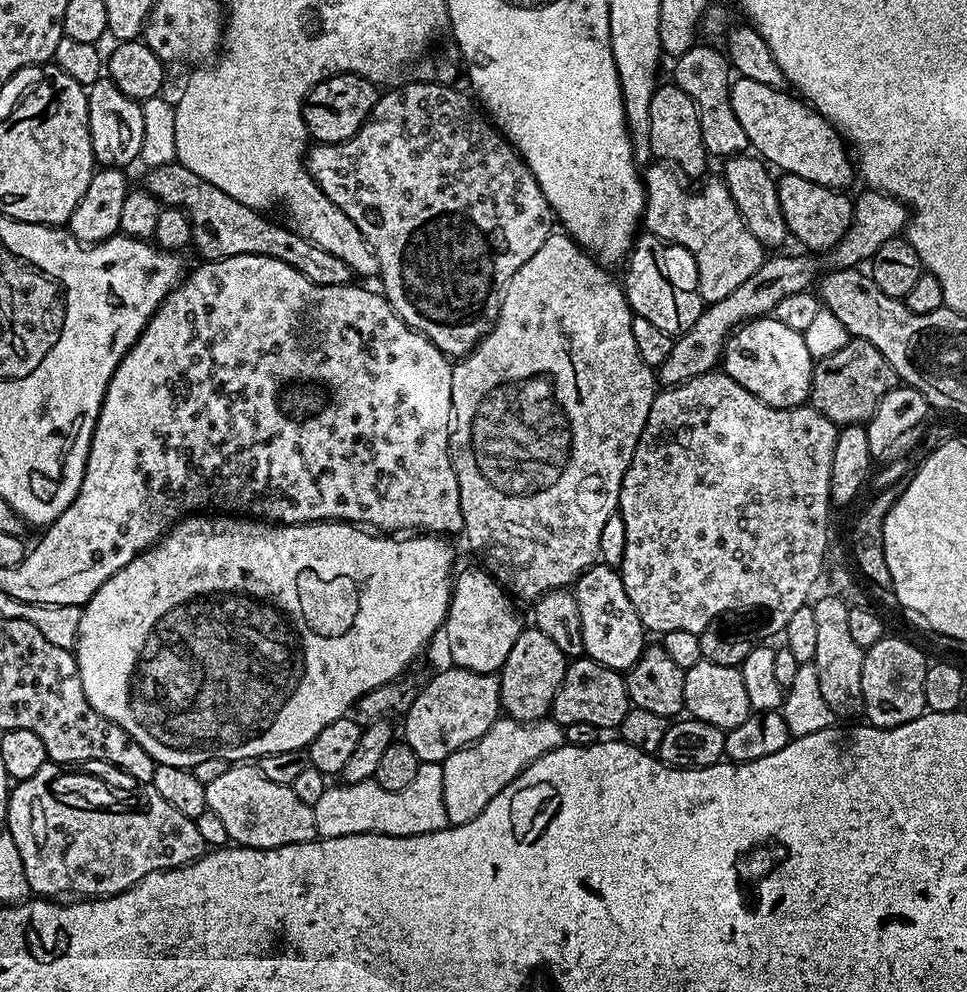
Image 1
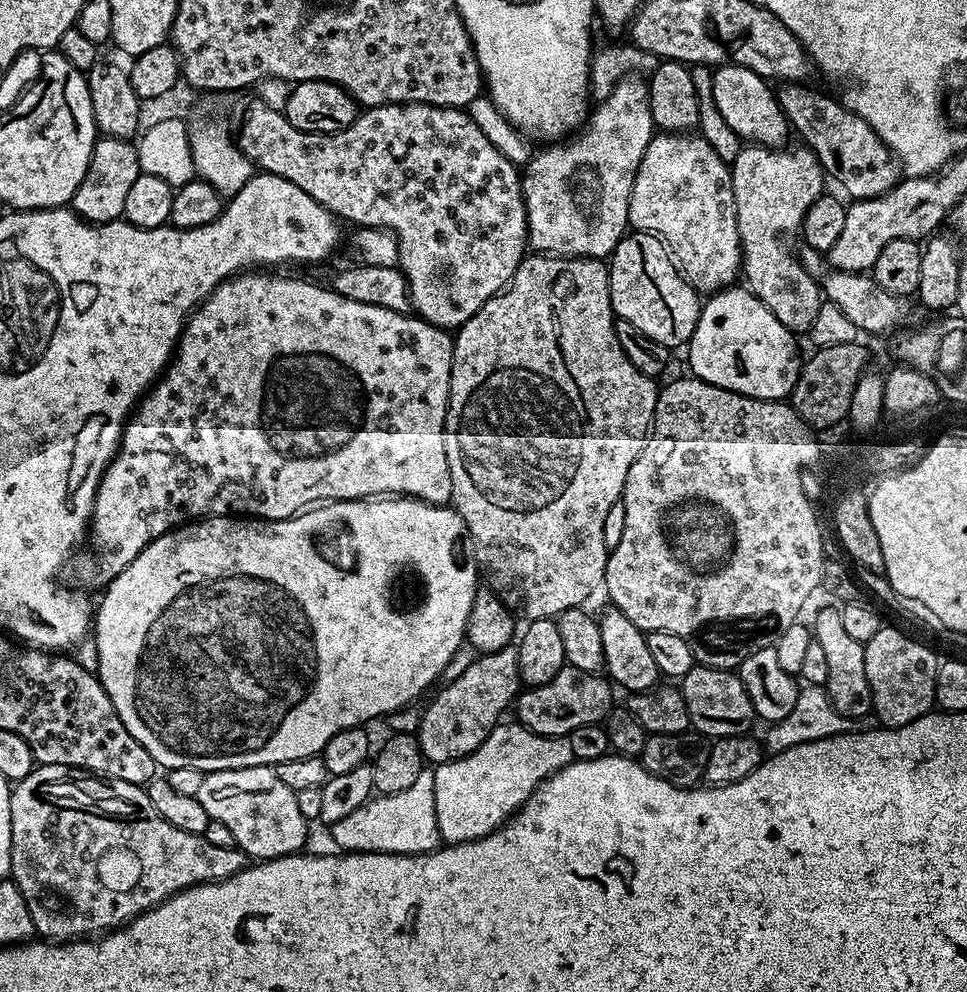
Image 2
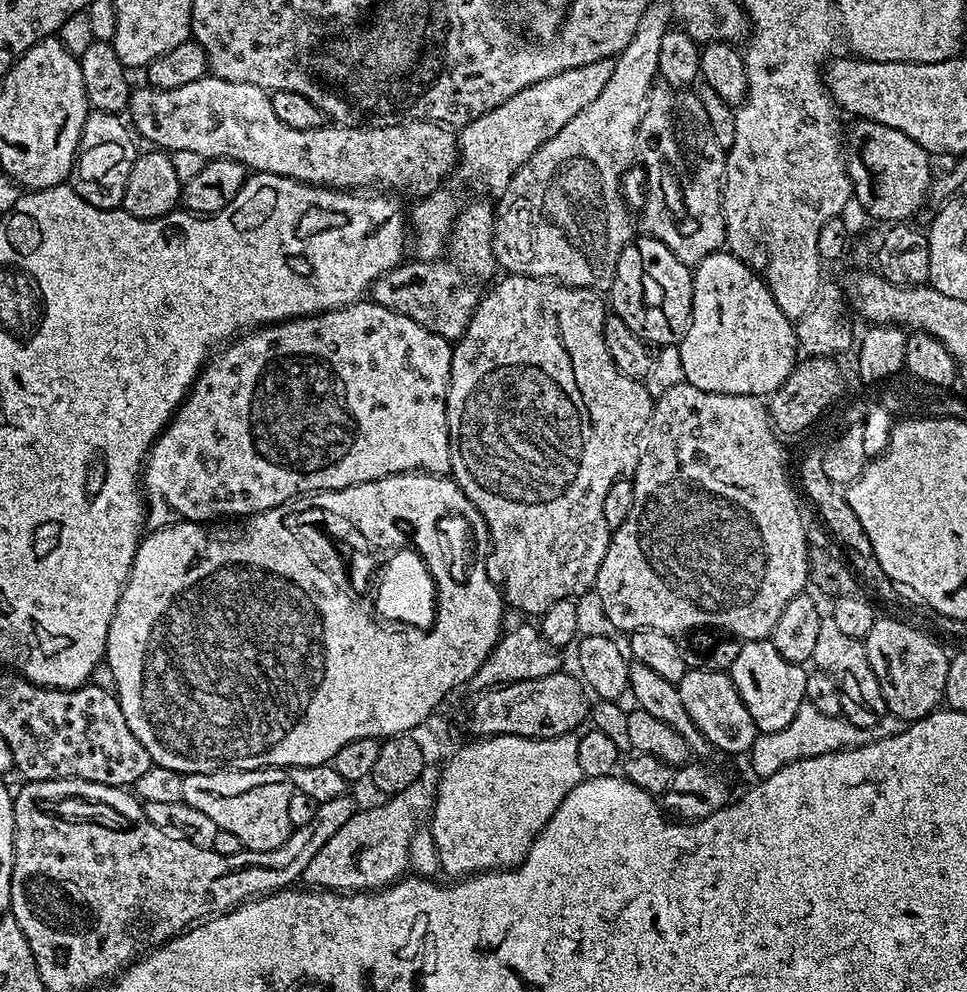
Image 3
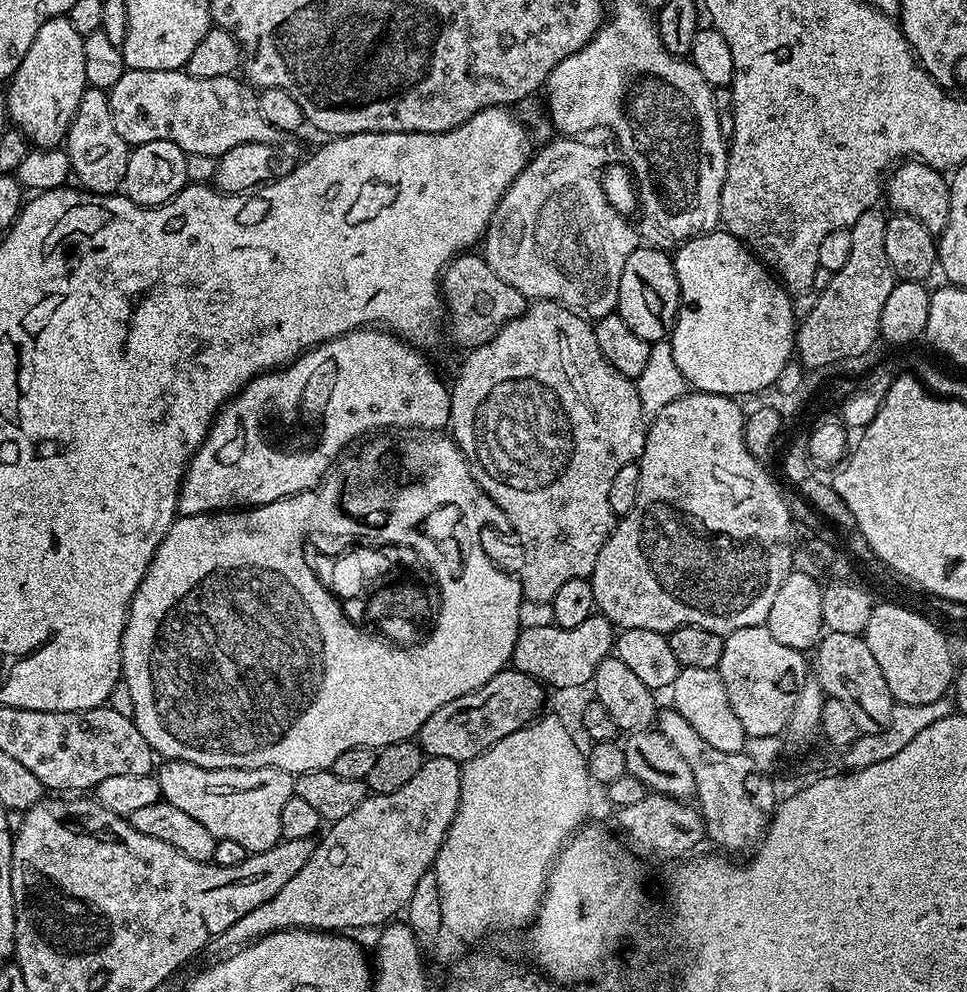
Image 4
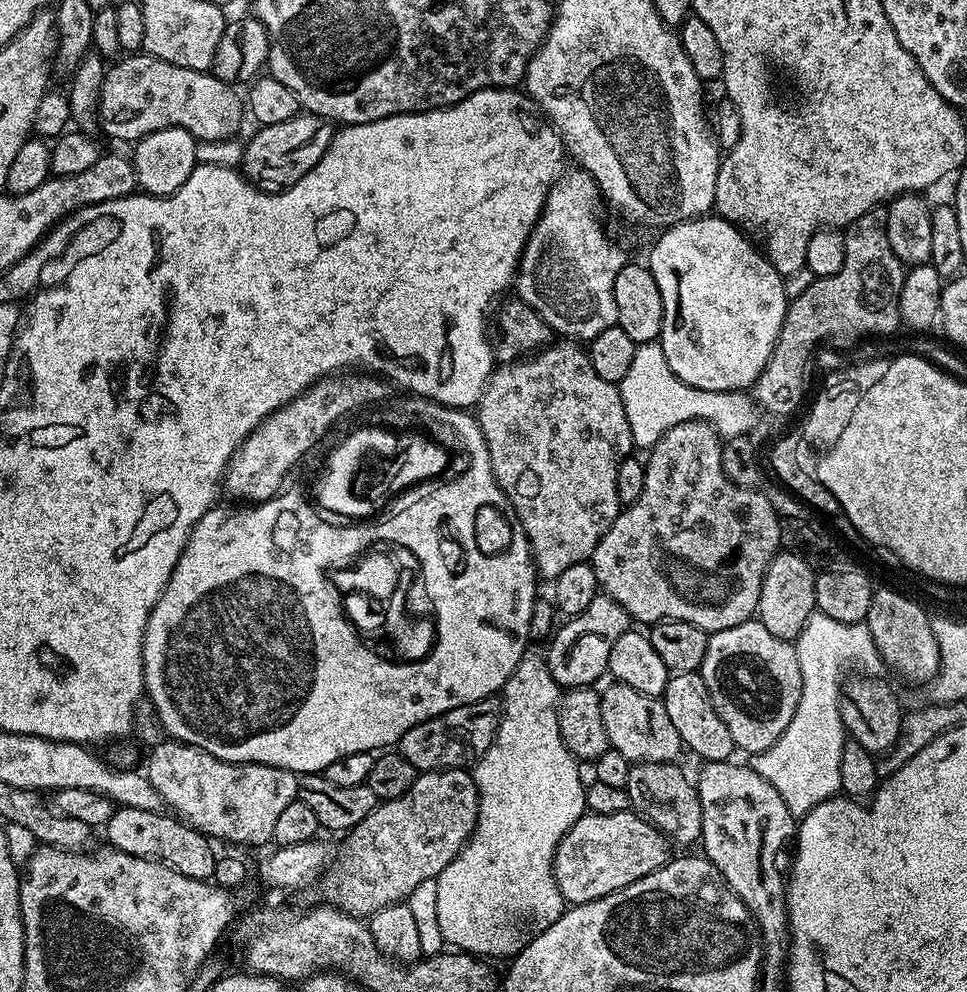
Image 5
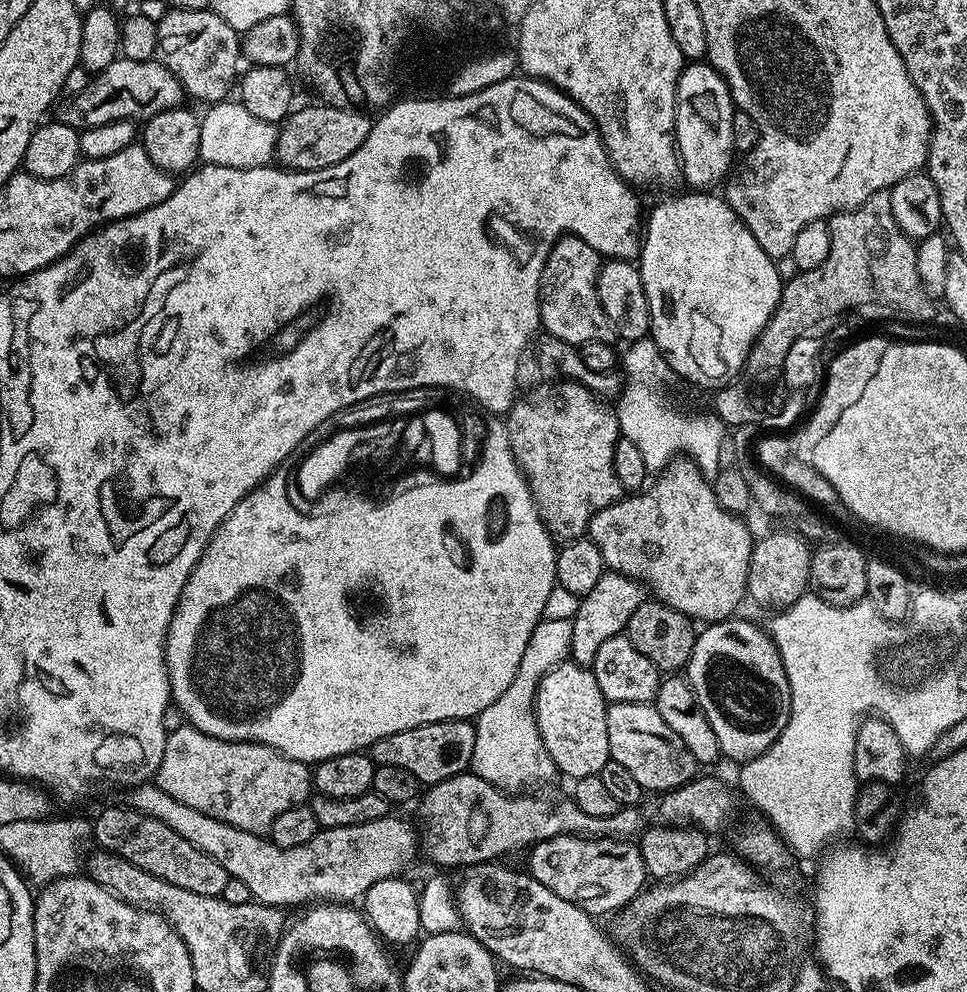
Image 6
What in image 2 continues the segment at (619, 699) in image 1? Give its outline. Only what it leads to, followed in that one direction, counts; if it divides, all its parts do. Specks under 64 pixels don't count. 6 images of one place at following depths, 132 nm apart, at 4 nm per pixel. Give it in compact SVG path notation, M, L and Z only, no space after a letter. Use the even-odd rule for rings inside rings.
M565 666L554 674L554 678L550 678L550 682L525 687L517 695L514 701L515 719L536 736L567 737L578 730L578 726L590 726L608 719L614 707L611 687L613 685L600 672Z

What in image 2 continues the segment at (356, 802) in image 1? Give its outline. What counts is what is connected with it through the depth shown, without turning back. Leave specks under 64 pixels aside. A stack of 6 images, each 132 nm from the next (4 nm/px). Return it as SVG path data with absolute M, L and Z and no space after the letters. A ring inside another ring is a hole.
M425 766L418 774L414 786L398 794L373 795L354 814L346 814L342 822L330 825L332 840L337 849L344 852L389 852L403 856L417 856L423 852L434 852L441 847L438 830L438 814L434 810L434 771Z

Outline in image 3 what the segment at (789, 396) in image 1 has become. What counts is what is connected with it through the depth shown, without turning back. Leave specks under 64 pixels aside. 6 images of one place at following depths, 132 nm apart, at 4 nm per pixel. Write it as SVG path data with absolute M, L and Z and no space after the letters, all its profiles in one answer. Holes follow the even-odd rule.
M727 250L710 254L695 265L692 274L692 320L678 347L682 354L680 370L683 379L703 392L768 398L778 390L778 386L782 386L782 382L786 382L798 363L793 321L778 310L778 302L774 302L763 278Z

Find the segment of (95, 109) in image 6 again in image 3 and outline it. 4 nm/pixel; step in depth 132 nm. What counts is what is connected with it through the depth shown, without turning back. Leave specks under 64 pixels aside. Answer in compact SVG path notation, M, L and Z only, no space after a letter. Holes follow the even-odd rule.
M211 74L198 78L198 82L178 86L175 90L133 87L126 116L135 135L141 141L149 140L152 143L149 145L157 149L167 150L169 153L194 150L208 160L236 160L253 173L278 174L291 180L299 180L302 184L314 184L322 188L391 190L396 194L409 192L412 198L423 198L445 183L458 164L457 133L451 127L435 124L433 120L407 120L394 126L373 128L325 126L314 130L294 130L294 126L278 122L274 115L272 97L265 89L250 86L246 82L226 82Z

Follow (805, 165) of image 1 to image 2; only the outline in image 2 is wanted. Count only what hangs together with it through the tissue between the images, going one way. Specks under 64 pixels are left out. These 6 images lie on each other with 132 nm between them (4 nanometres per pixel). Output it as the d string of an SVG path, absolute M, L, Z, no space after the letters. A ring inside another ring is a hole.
M737 64L719 65L712 73L714 82L714 106L718 106L718 114L726 118L726 126L740 136L741 141L751 142L756 146L778 148L790 136L790 125L780 108L775 91L770 89L769 81L759 76L754 70Z

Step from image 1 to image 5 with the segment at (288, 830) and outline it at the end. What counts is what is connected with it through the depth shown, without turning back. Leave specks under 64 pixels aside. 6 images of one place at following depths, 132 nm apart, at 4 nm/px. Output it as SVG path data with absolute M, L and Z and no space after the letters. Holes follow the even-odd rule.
M171 738L153 747L147 754L146 775L150 778L154 790L158 790L158 794L164 799L165 805L193 828L216 842L229 840L232 844L271 845L274 826L277 825L282 810L286 810L286 806L290 806L290 802L298 798L300 781L297 773L288 772L285 768L265 764L231 764L214 758L214 754L206 754L206 750Z

